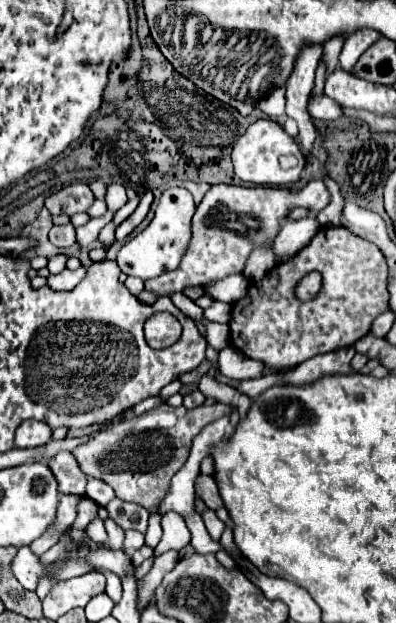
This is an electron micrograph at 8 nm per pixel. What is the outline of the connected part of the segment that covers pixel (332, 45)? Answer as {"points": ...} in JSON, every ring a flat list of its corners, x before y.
{"points":[[332,37,332,39,326,41,326,45,324,45,324,57,322,57,322,59,324,59,326,65,328,65,328,73,332,73,336,67,340,67,338,55,340,55,342,43,344,43,342,37]]}

